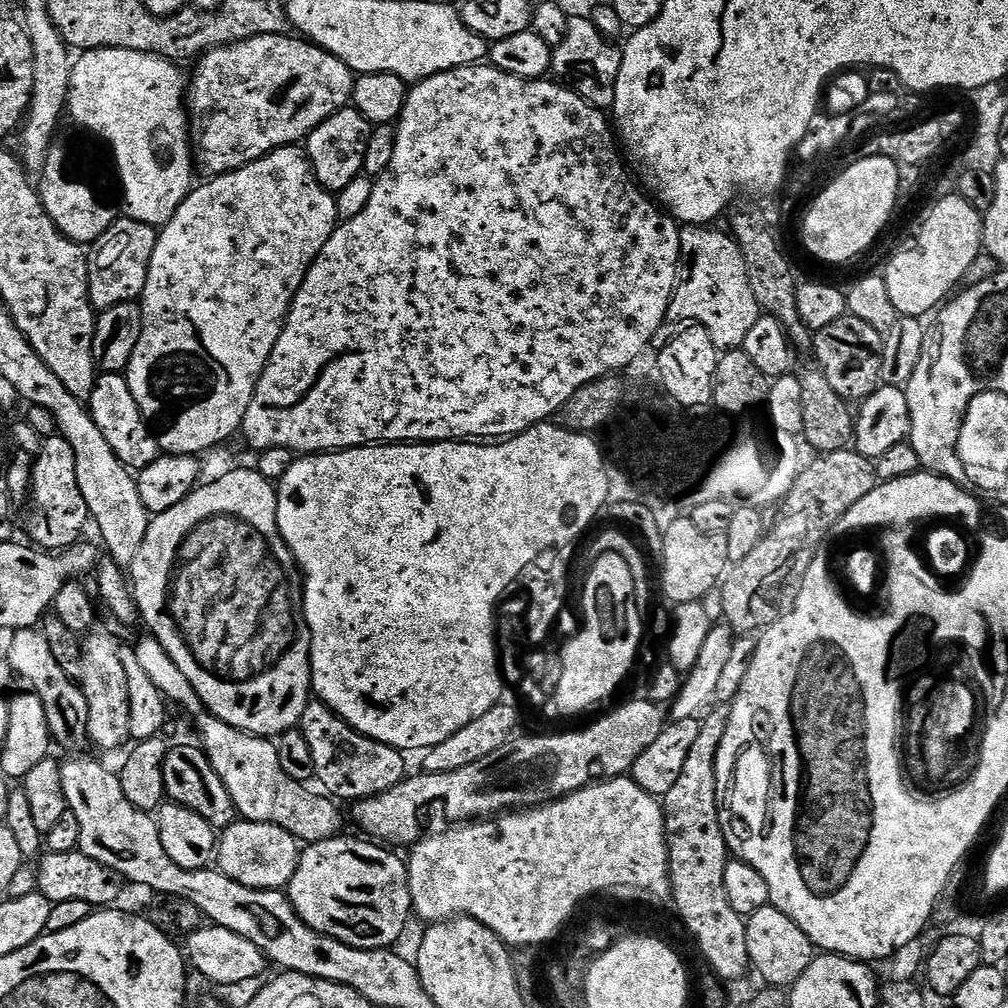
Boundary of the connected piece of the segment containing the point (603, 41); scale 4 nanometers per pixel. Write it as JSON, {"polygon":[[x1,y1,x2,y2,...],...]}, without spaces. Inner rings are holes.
{"polygon":[[569,15,565,37,562,38,561,44,552,50,551,75,564,87,578,93,593,108,611,109,618,82,621,54,621,49,615,48,612,44,615,43,609,37,602,35,587,15]]}

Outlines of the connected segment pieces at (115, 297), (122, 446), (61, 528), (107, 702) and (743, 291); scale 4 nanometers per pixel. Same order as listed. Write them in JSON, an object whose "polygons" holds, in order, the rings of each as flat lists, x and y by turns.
{"polygons":[[[117,218,87,249,88,300,93,308,103,310,122,302,136,302,146,290,146,274,150,270,150,258,154,254,157,229,148,224,127,218]],[[118,372,97,375,92,397,86,402,86,407,91,412,98,430,102,430,103,437,110,444,110,450,114,450,114,454,128,469,139,470,150,466,150,462,154,462,156,457,161,455,153,429,139,412,134,394,130,394,127,375]],[[57,434,47,437,41,444,44,445,40,453,36,452,32,461,27,539,40,550,63,550,77,543,81,539,80,531,89,527,88,507,82,490,78,490,78,470,70,442]],[[88,634,83,637,81,648,81,670,78,677,80,689,84,691,88,707,87,739,93,740,100,748,112,752,124,743,129,743,130,737,130,690,126,670,122,670,120,657,121,645,115,644,108,636,96,637]],[[684,226,680,229,680,255,682,257,682,271,679,273,679,283,676,285,676,291,672,293,672,301,668,307,668,320,684,320,680,322,691,322,692,324,700,324,710,334,710,338,714,342,714,346,718,350,740,350,743,349,746,342,746,334,754,326,754,322,758,322,758,318,762,315,758,302,754,298,754,290,750,290,750,278,746,278,746,262,742,258,742,250,737,246,736,241,732,239,727,231,715,232,712,226]]]}

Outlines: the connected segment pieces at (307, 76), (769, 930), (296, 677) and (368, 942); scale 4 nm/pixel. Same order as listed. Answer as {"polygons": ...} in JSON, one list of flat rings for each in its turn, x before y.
{"polygons":[[[255,36,221,48,211,48,195,61,196,69,190,72,190,83,186,88,186,107,190,117,190,139,199,167,201,164,209,168,212,174,233,172,261,160,275,148,307,141,309,134,326,122,330,114,349,107,354,79,352,69,334,54,322,51,317,44,292,36]],[[772,905,760,907,745,919,746,950,749,965,765,979,771,987,788,988,796,983,816,957,815,945,809,942,806,934,790,921,786,914]],[[251,467,236,468,217,480,201,483,186,498,172,504,165,512,157,512,151,517,146,534,142,538,142,546,138,546,138,554,130,569,130,587,136,597,136,605,140,611,143,627,158,642,162,642,162,650,174,658,174,666,186,674,190,686,198,694,205,709,213,716,226,722,239,732,251,732,254,736,275,738,282,732,289,732,297,727,310,703,312,692,312,650,302,623,301,613,292,603,298,600,298,564,292,555,292,549,284,543,276,521,276,488,273,481,267,480]],[[347,834,333,836,331,840,319,840,316,844,307,845,300,852,300,861,297,869,294,870,293,878,286,887,286,895,289,902,294,906,294,910,298,914,298,918,302,918,302,922,306,926,310,926,315,932,321,932,323,936,334,938,343,944,349,944,355,948,387,948,391,949,396,943,400,935,404,932,404,926,408,922,408,916,413,915,412,899,410,898,410,886,408,885,408,866,403,859,400,860,395,856,395,851,389,850,387,847,381,846,379,843,373,842,368,838,359,838,360,840,351,840]]]}

